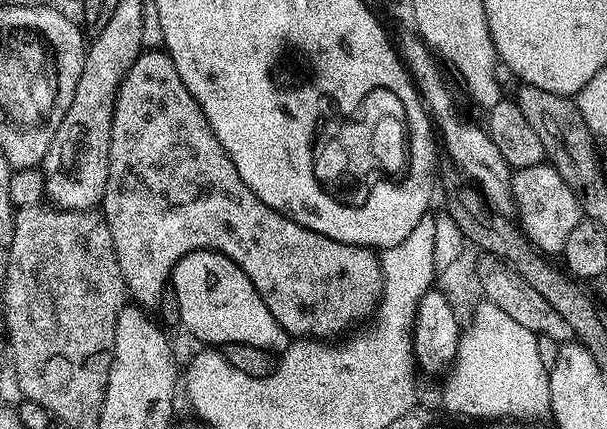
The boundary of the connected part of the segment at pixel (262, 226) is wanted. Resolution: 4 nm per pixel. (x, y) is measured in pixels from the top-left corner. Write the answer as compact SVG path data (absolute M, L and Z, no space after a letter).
M144 51L139 55L136 63L132 63L128 75L124 75L124 79L118 88L118 94L114 97L108 183L102 196L100 212L106 218L108 231L112 231L112 243L116 251L116 259L120 263L120 275L124 275L126 292L141 308L147 311L154 311L159 308L162 291L167 288L176 263L180 259L184 259L184 255L188 255L193 249L214 249L217 253L231 257L245 271L248 279L252 279L252 283L258 287L258 292L262 294L268 311L272 311L272 317L276 319L276 323L280 323L280 327L284 327L284 331L294 339L324 339L339 334L336 332L346 328L354 317L362 317L366 312L367 316L375 308L382 294L382 262L375 250L367 249L364 245L340 243L336 239L328 239L328 235L308 231L308 227L300 227L300 223L296 223L280 211L268 207L268 203L260 200L246 186L244 179L240 179L232 159L224 151L220 139L216 139L200 103L196 103L196 99L192 99L188 87L184 87L184 79L180 79L180 75L176 71L176 63L172 63L170 54L165 51Z

